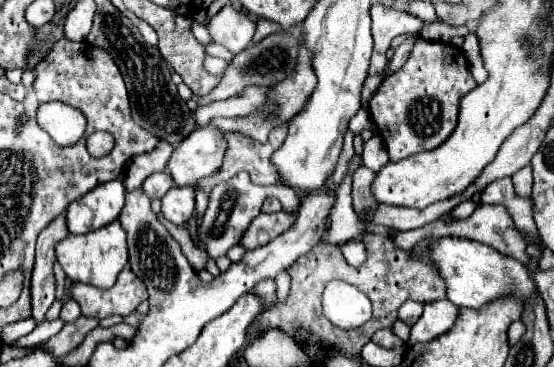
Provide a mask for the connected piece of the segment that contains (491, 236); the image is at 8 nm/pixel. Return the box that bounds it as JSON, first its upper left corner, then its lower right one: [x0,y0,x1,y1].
[392,205,531,267]

